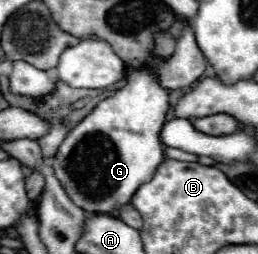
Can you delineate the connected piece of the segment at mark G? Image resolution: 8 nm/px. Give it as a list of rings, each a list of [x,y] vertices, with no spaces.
[[[127,67],[127,85],[115,91],[111,97],[103,99],[77,127],[73,127],[53,159],[55,175],[61,181],[65,193],[69,193],[69,199],[77,207],[85,209],[85,213],[91,215],[105,213],[117,217],[117,209],[121,209],[121,205],[129,205],[133,193],[145,181],[153,179],[157,165],[163,161],[163,145],[159,133],[161,125],[165,125],[167,111],[169,111],[169,91],[157,83],[153,71],[149,67],[145,69]]]

